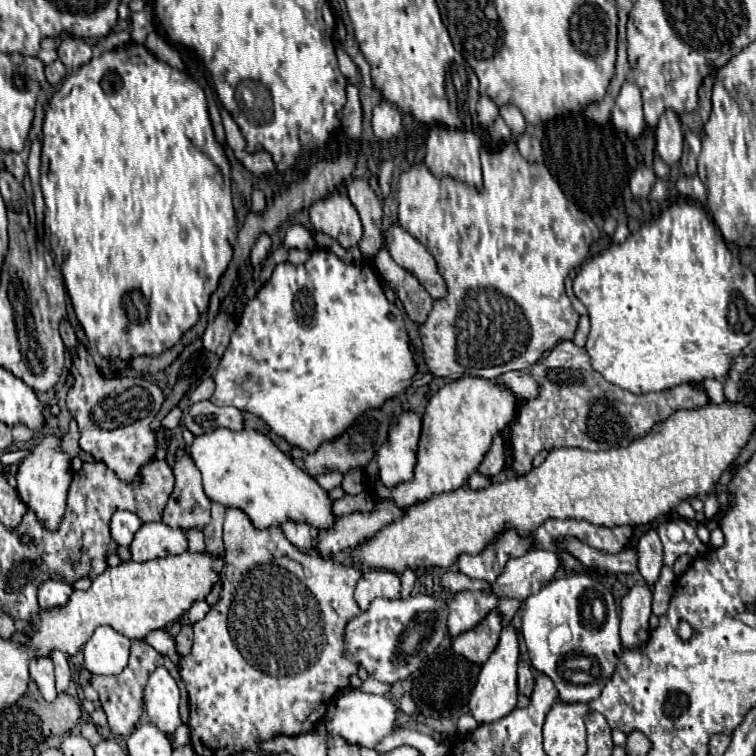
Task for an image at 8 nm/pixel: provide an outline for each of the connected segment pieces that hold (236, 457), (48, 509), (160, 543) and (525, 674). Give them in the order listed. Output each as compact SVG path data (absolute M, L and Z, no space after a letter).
M214 429L212 433L194 437L188 453L202 473L204 493L216 503L248 513L256 529L280 525L288 519L328 529L336 519L328 493L258 431L242 429L240 433L232 433L230 429Z
M48 435L44 437L18 465L16 471L16 481L18 481L18 493L22 497L22 501L34 509L34 513L38 515L40 523L44 527L48 527L50 531L54 531L64 515L64 507L66 507L66 493L68 493L68 485L72 481L72 467L70 467L70 457L68 453L62 449L60 445L60 437L58 435Z
M144 523L130 545L134 561L150 561L156 557L178 555L188 549L188 535L184 529L172 529L164 523Z
M524 661L518 663L518 689L524 695L530 695L534 687L534 675L532 675L532 667L526 665Z

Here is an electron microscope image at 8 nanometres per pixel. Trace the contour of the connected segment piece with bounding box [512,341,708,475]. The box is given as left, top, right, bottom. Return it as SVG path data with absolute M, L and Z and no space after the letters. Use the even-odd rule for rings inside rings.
M572 341L558 343L548 355L540 359L540 363L532 365L530 375L538 383L540 393L536 399L522 403L512 425L514 475L526 475L532 469L534 455L542 449L552 451L560 447L580 447L588 451L600 451L620 447L638 437L640 433L646 435L654 427L654 423L666 419L674 411L708 403L704 387L692 387L690 383L646 395L628 393L608 383L598 371L594 371L586 349L578 349ZM564 407L576 409L578 417L574 421L568 421L562 413Z

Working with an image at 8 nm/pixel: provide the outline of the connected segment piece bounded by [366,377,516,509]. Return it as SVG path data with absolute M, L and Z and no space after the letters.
M462 377L458 381L446 383L426 405L422 417L422 435L418 441L414 479L398 483L396 487L386 487L380 479L368 477L366 487L374 493L376 501L392 501L400 509L408 509L420 501L426 501L438 493L450 493L468 483L468 477L478 469L482 457L486 455L492 437L504 429L516 413L516 397L510 389L496 385L494 381L480 377Z

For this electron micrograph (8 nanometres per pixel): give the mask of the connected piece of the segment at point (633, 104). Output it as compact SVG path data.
M624 81L620 95L616 97L610 119L618 131L628 133L630 137L638 137L644 131L642 97L640 97L640 89L634 81Z

